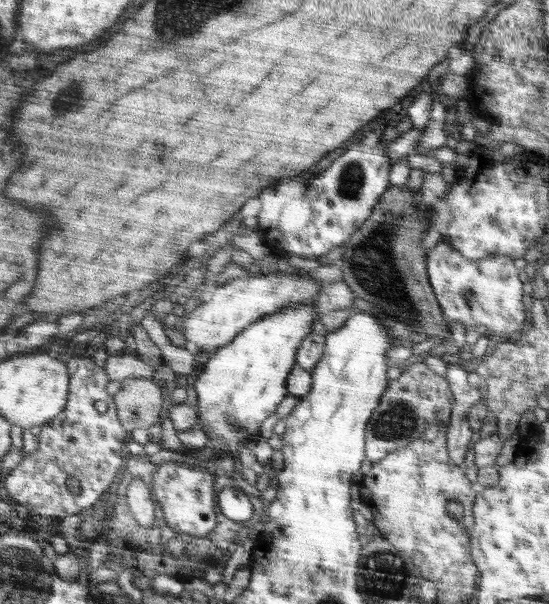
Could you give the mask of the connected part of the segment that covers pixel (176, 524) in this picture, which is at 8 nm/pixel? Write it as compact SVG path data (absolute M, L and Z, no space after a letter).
M164 462L152 478L152 492L160 502L166 524L176 533L185 533L192 537L208 536L216 526L218 505L214 491L214 475L199 465Z

